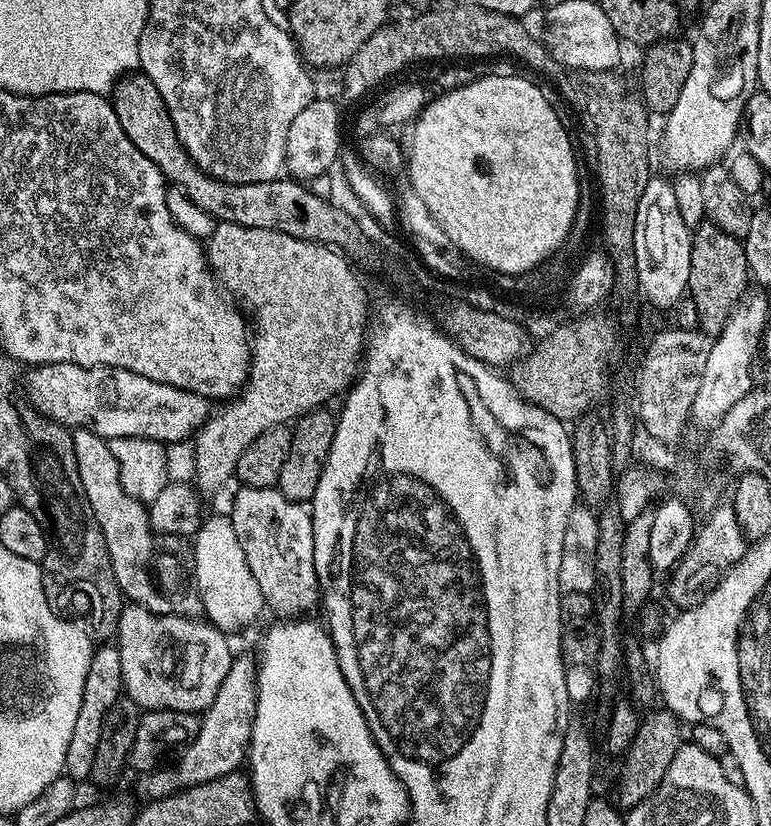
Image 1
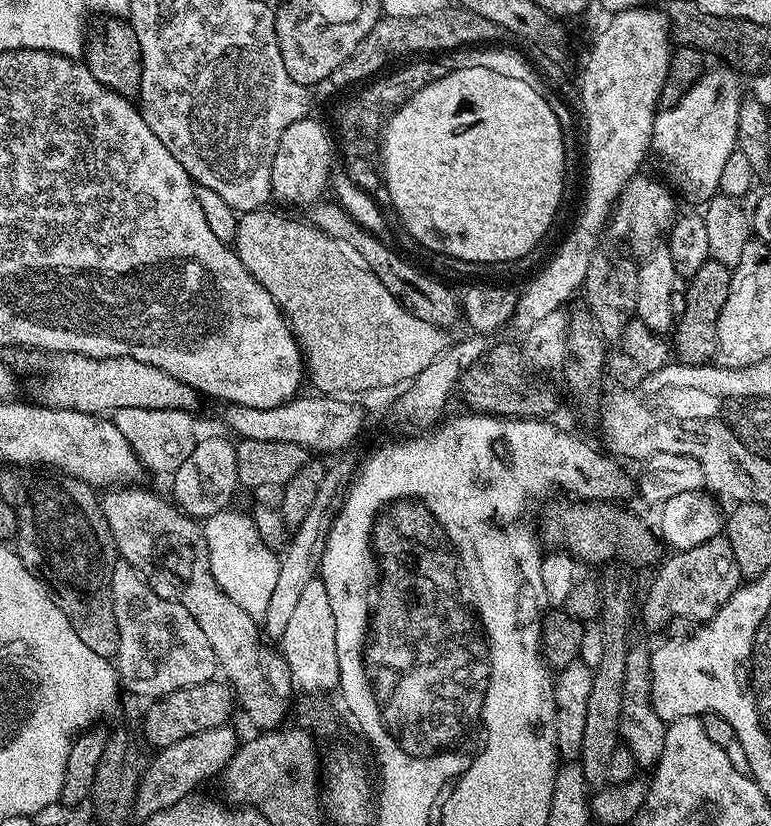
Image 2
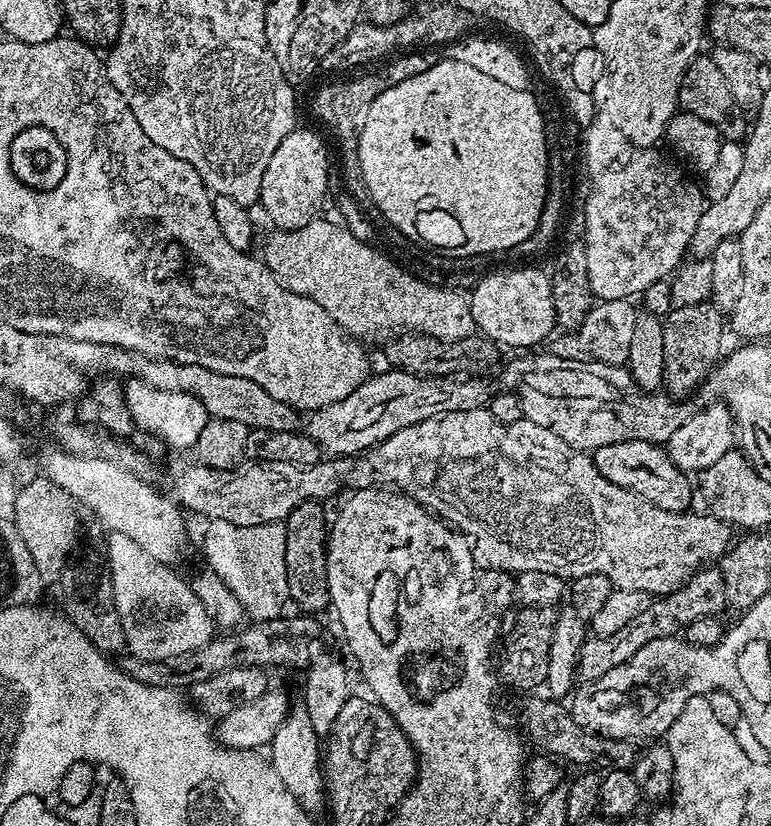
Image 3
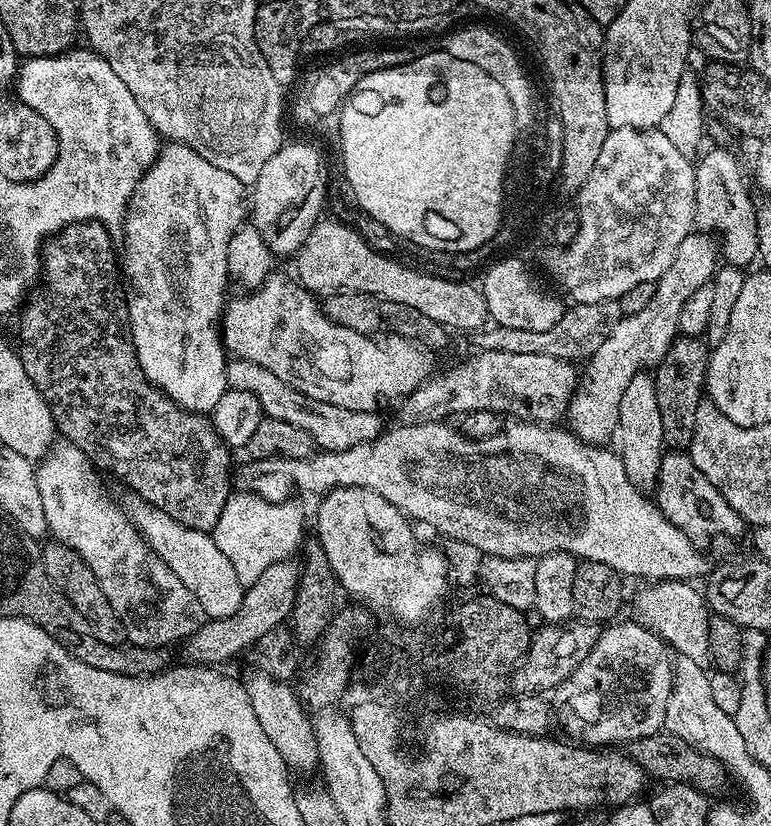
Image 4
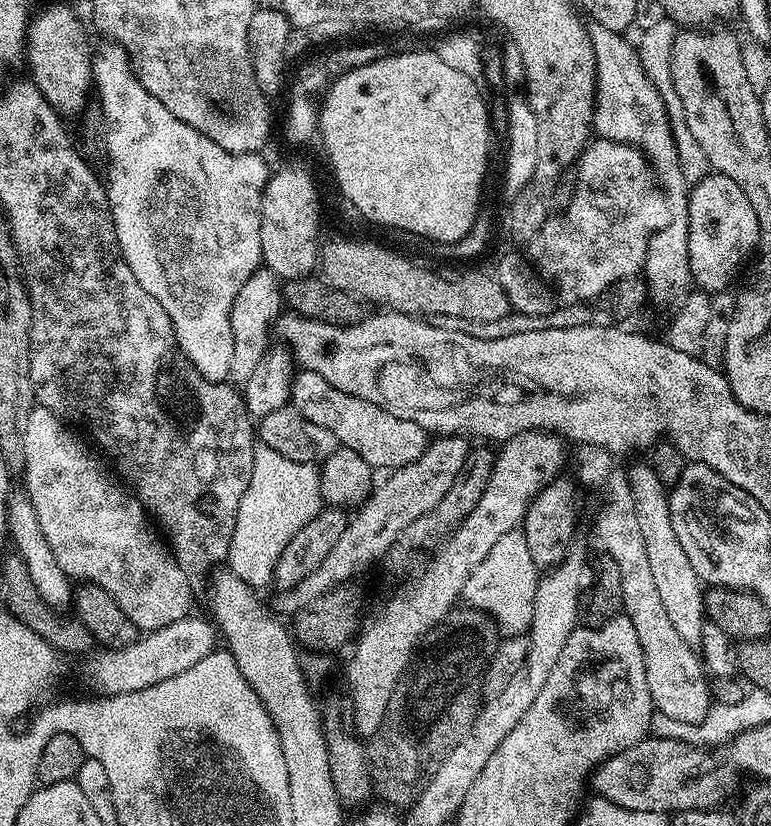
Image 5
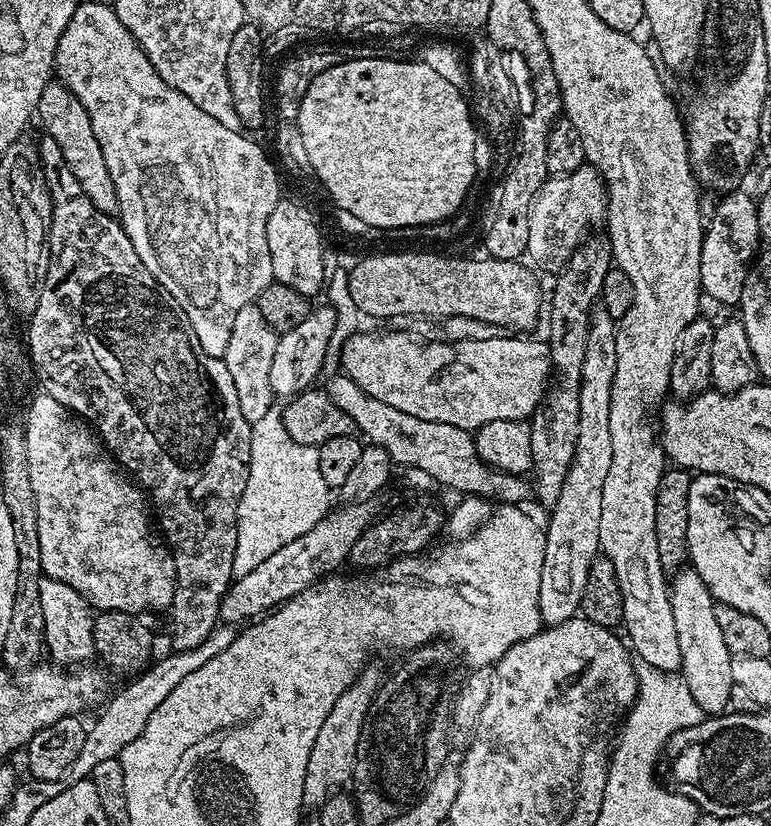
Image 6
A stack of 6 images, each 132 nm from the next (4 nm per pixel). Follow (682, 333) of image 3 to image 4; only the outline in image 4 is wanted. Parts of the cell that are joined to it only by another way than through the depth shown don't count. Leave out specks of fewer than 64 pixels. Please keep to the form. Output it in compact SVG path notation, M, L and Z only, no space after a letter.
M677 335L676 341L666 350L654 369L658 411L662 413L662 434L665 445L672 450L691 449L694 438L694 422L702 393L706 388L710 348L701 337Z

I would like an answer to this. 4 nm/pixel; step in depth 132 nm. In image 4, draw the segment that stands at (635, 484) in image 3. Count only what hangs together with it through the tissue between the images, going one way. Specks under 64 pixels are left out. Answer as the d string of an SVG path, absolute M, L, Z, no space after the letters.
M684 450L665 451L660 459L660 475L654 489L654 500L660 512L674 527L682 530L687 536L736 536L746 521L732 509L730 502L722 498L719 490L694 466L691 455Z

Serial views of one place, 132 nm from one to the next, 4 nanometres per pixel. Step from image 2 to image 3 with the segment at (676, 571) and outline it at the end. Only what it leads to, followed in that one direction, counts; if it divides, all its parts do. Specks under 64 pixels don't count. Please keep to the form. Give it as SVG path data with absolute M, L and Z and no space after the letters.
M706 566L696 572L685 584L679 588L657 597L654 602L649 601L640 609L638 615L632 616L614 635L607 637L589 637L582 645L576 665L577 681L588 683L596 681L614 666L621 665L626 659L633 657L646 644L657 638L664 638L681 633L687 625L698 617L719 615L727 605L725 588L721 581L719 569Z

